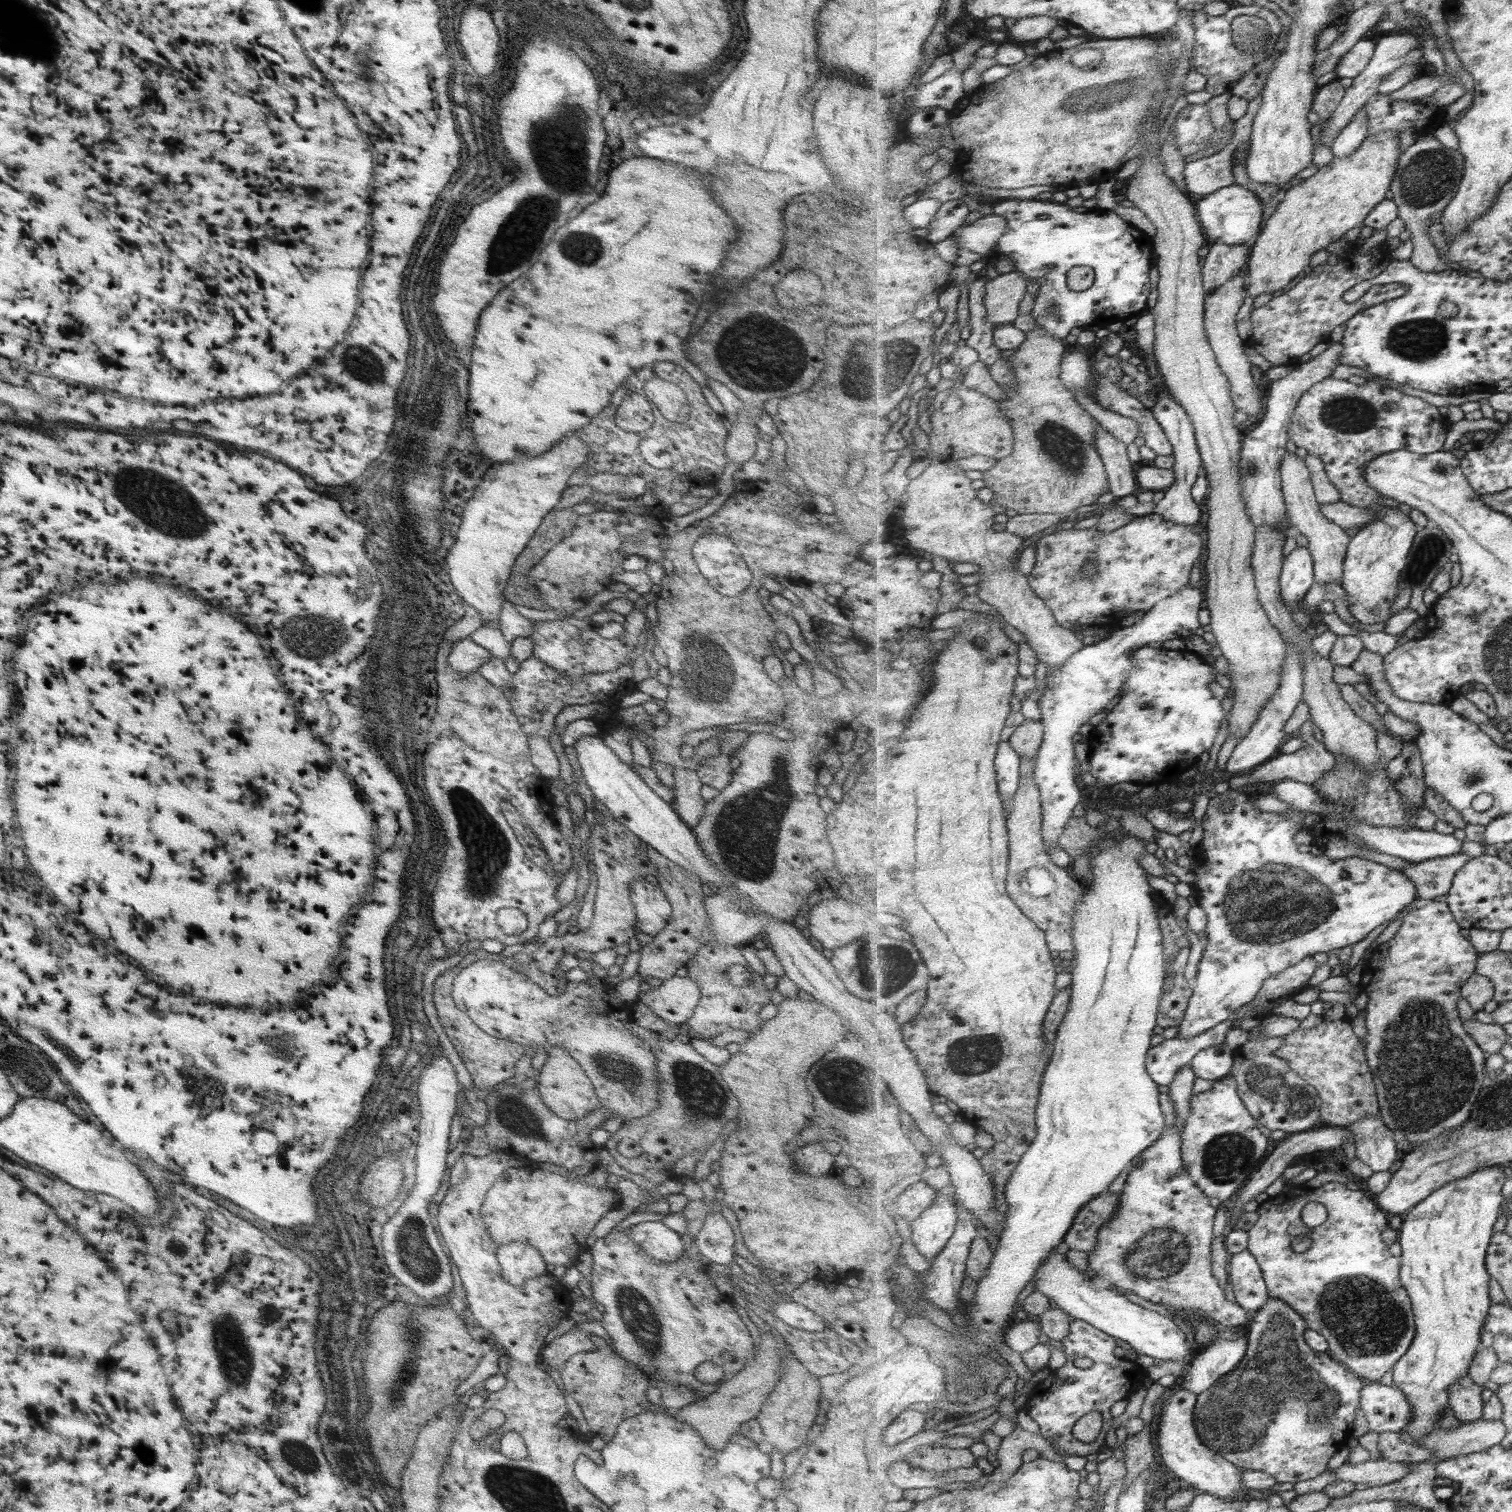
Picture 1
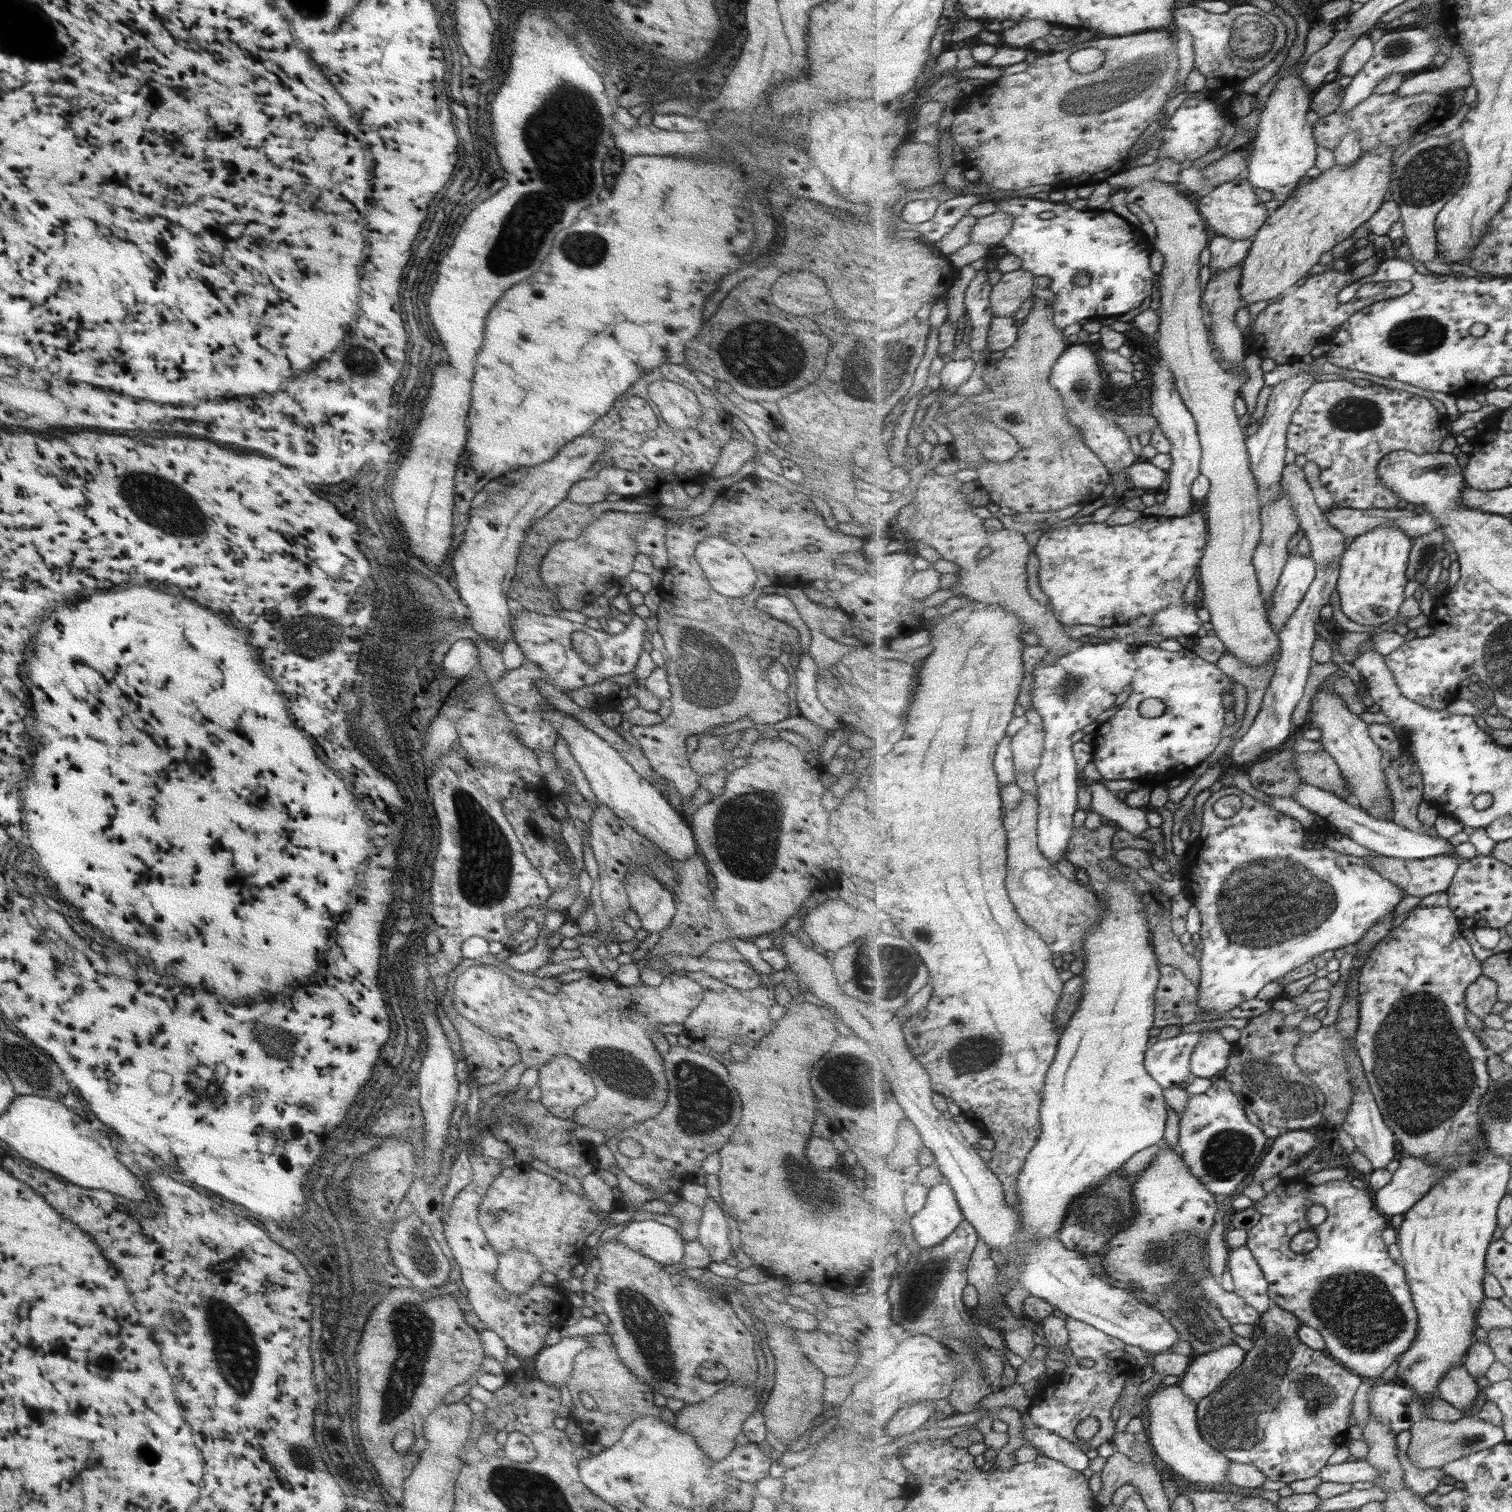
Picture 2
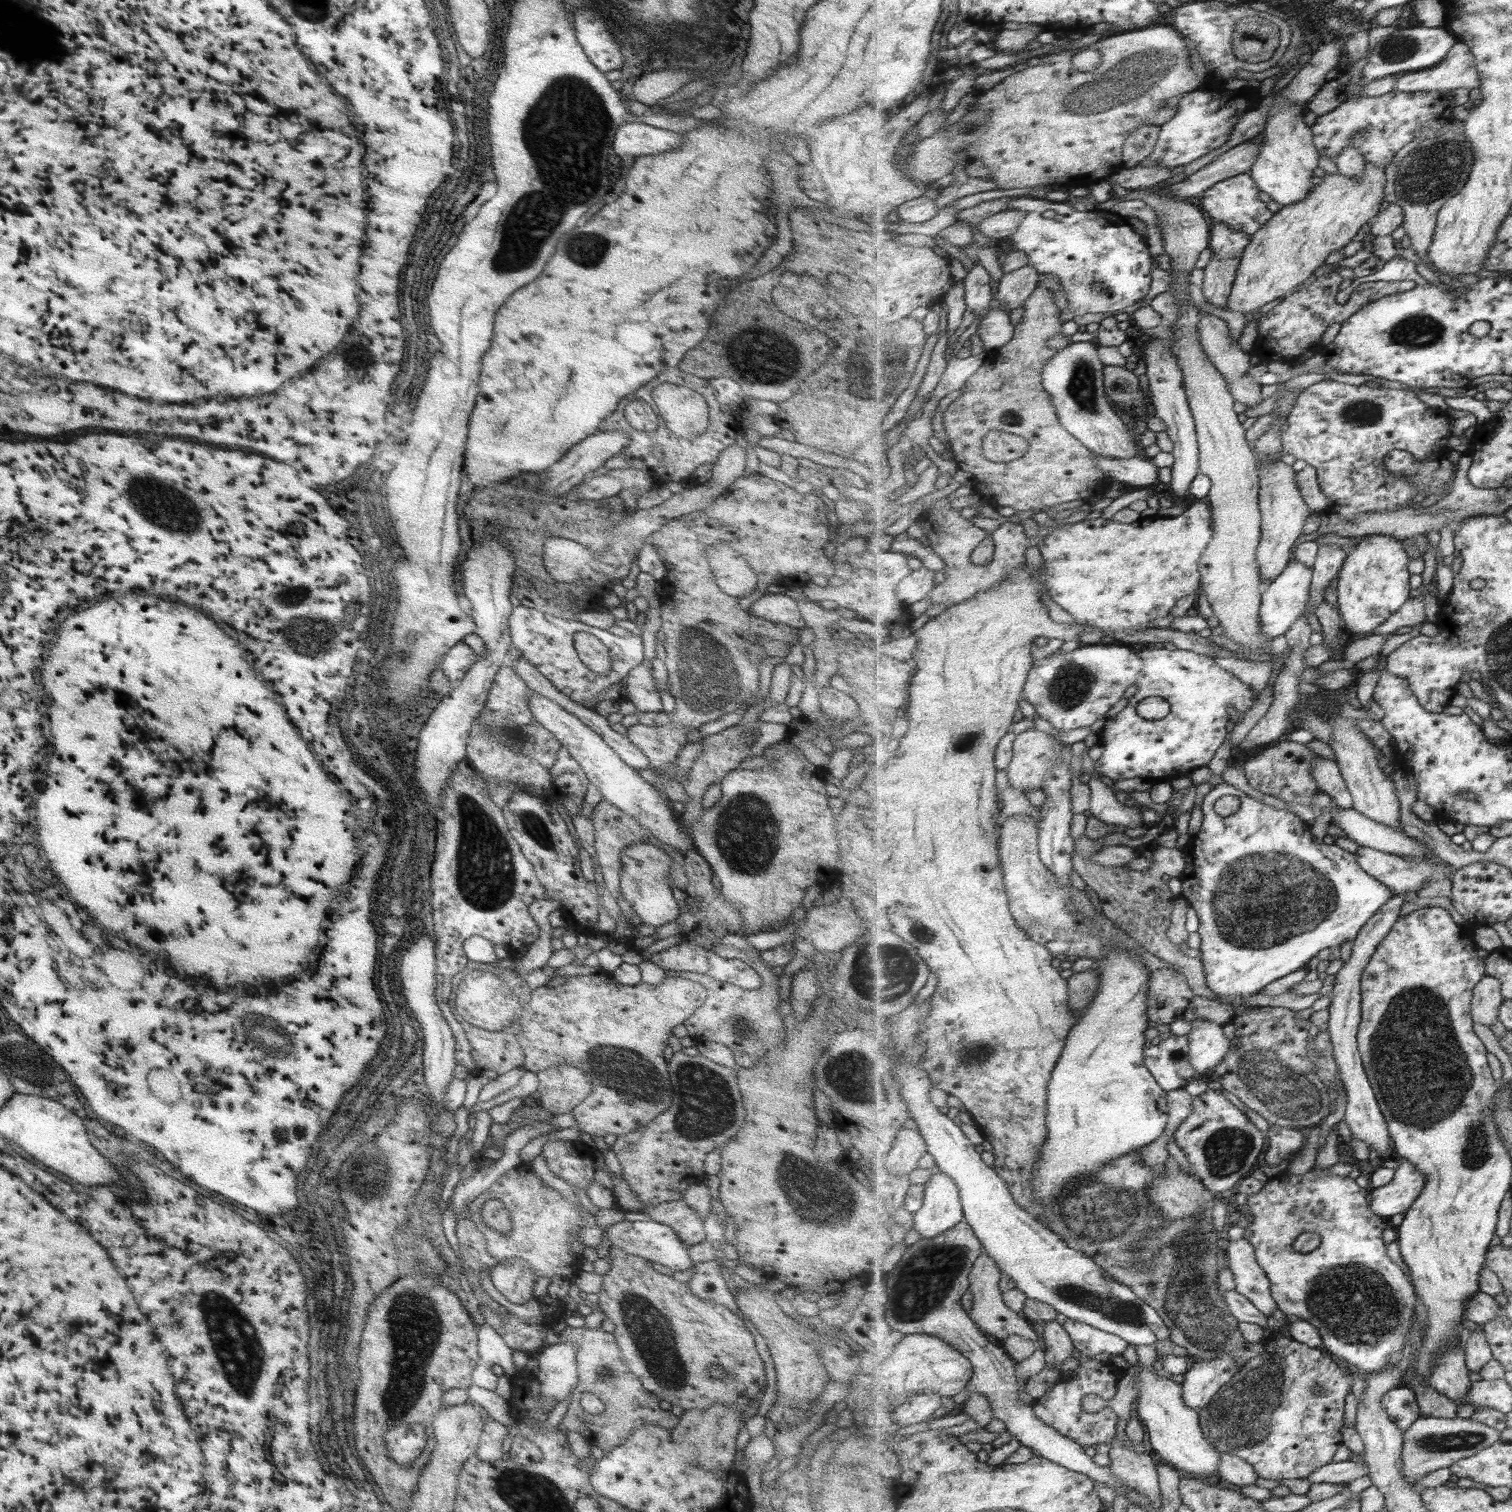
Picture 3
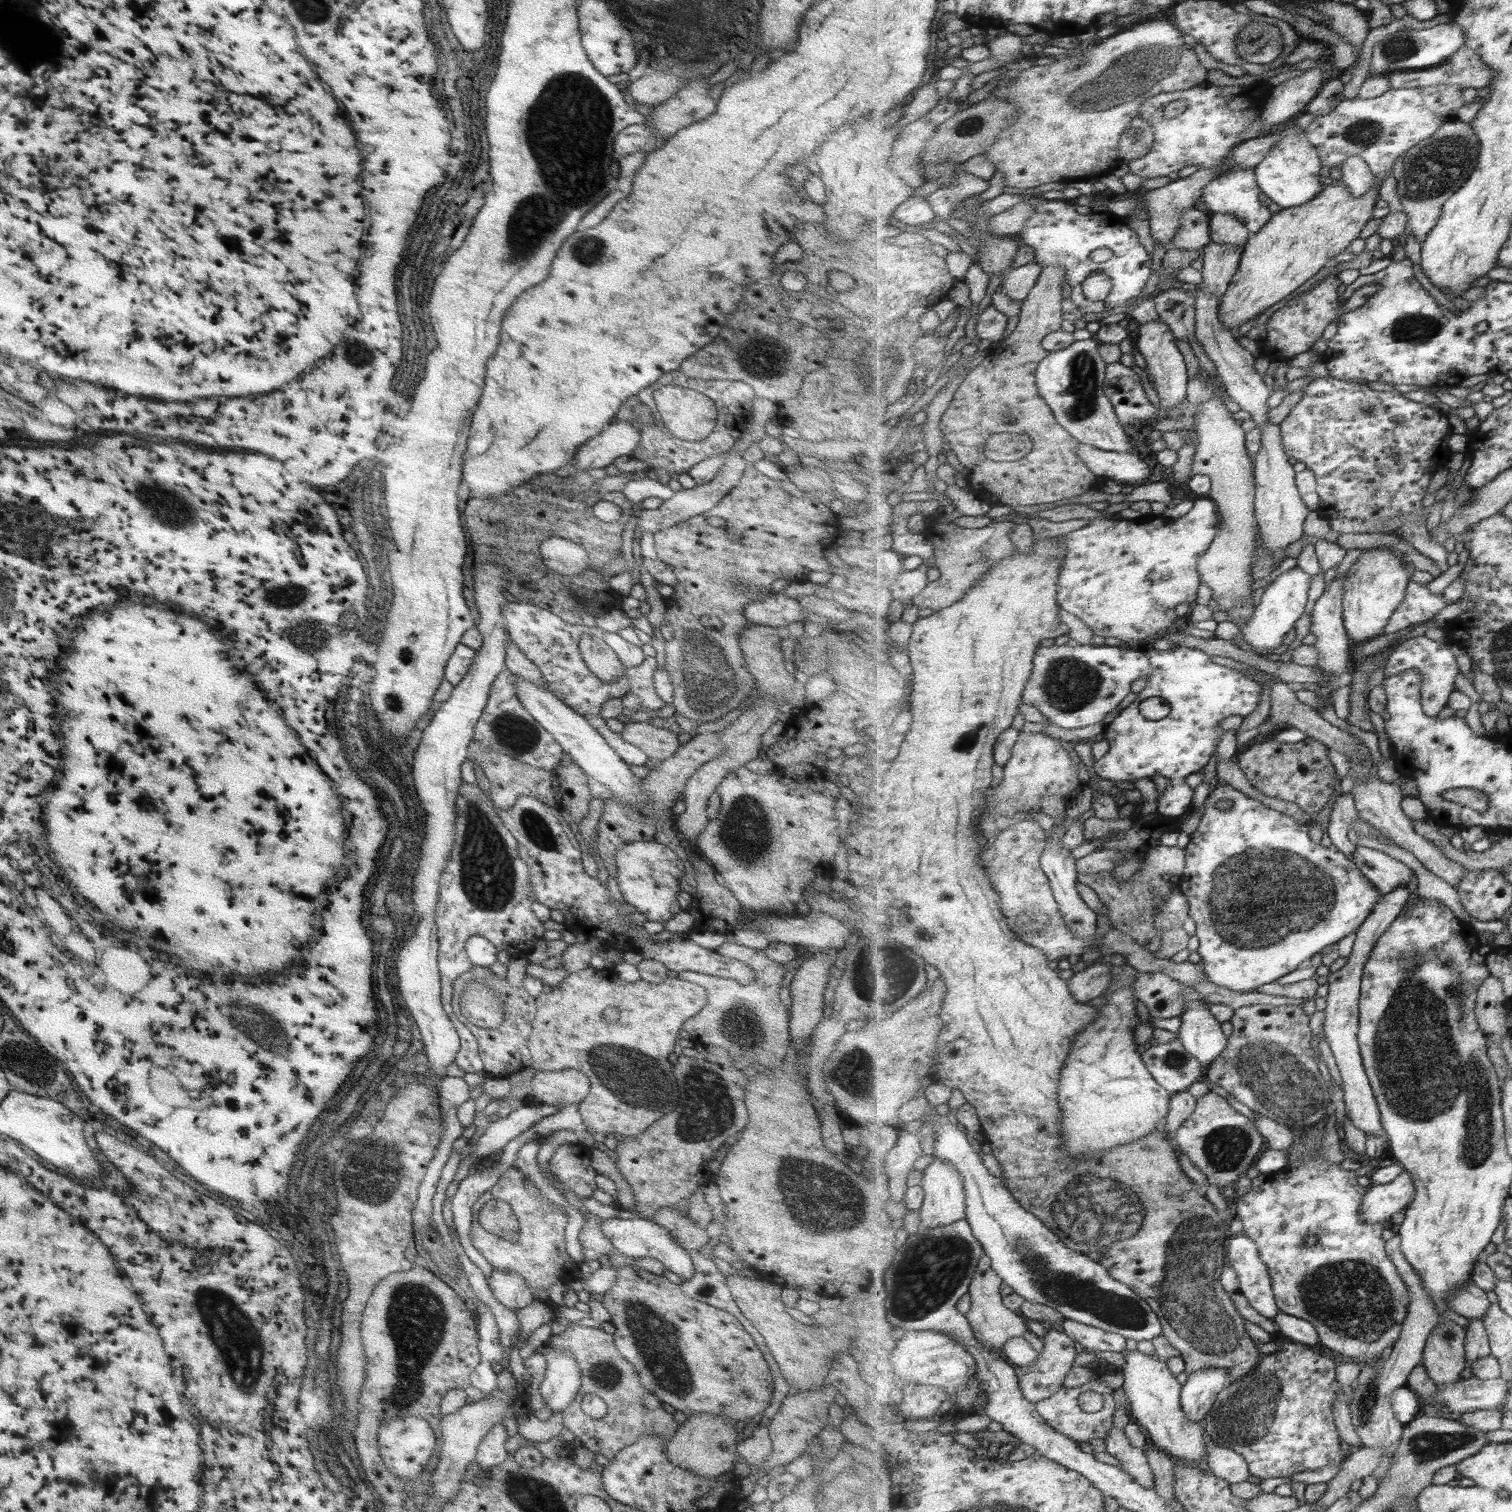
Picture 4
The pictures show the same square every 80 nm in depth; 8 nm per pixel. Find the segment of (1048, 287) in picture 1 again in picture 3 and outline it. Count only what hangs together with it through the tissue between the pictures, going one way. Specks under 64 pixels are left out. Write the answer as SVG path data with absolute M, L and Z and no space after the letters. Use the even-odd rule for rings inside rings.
M1017 197L1007 204L1007 209L1026 214L1019 230L1007 242L1014 250L1022 250L1028 255L1027 264L1041 274L1055 274L1063 286L1068 306L1061 310L1062 323L1089 312L1119 312L1149 294L1152 252L1148 240L1131 228L1126 217L1096 208L1079 212L1066 201L1039 198ZM1096 282L1102 282L1102 290L1094 289Z

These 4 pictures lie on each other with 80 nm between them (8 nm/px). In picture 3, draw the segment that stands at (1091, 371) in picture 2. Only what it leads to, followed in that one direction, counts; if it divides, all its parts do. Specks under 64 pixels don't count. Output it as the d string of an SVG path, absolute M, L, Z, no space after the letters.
M1075 342L1058 350L1042 368L1042 383L1051 395L1060 423L1077 440L1097 455L1130 459L1142 454L1141 448L1133 441L1127 424L1113 410L1110 399L1107 400L1104 385L1106 364L1101 360L1098 348L1093 342Z

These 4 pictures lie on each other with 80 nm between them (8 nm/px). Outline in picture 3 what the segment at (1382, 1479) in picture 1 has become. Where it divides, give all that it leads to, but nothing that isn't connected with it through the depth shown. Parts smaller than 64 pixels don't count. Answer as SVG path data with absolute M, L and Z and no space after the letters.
M1339 1461L1322 1466L1306 1476L1306 1479L1313 1482L1330 1482L1331 1484L1348 1484L1351 1480L1357 1480L1361 1476L1368 1476L1369 1466L1362 1462Z

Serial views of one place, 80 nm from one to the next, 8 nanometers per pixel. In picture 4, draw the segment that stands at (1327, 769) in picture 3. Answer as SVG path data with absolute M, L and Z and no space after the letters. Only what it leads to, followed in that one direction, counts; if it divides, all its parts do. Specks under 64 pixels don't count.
M1341 792L1337 795L1334 808L1330 814L1327 834L1331 842L1351 860L1354 860L1356 845L1349 840L1351 825L1360 818L1356 800L1352 792Z

